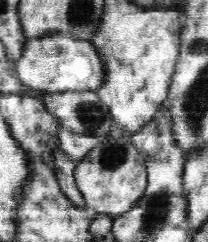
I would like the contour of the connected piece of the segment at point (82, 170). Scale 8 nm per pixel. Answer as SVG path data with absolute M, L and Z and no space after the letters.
M123 134L115 139L105 136L92 148L88 156L77 164L76 181L86 199L88 208L96 214L120 215L144 197L147 190L147 165L145 156L132 144L131 135Z

